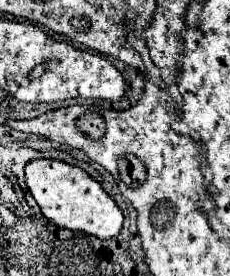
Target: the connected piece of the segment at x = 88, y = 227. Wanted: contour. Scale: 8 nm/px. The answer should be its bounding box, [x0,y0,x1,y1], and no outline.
[25,160,123,238]

